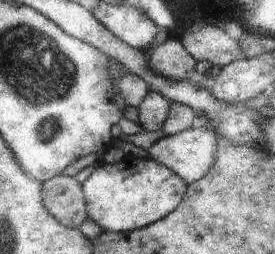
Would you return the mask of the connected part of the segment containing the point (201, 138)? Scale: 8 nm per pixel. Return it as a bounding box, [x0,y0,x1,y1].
[149,126,219,185]

